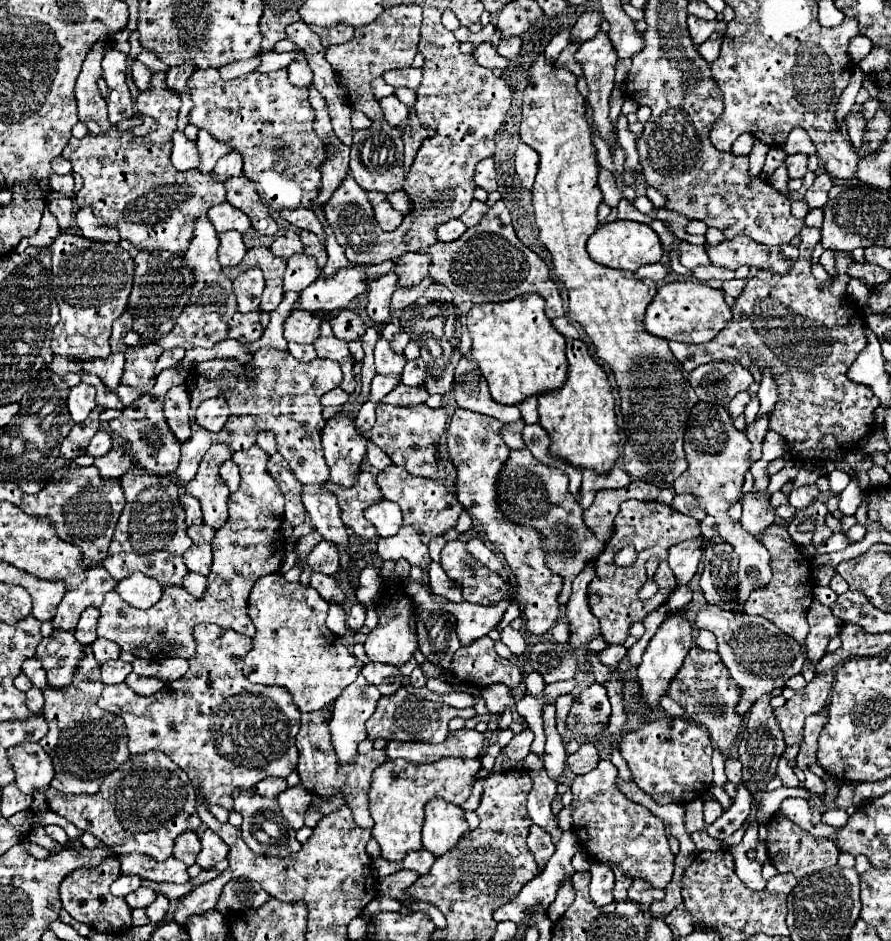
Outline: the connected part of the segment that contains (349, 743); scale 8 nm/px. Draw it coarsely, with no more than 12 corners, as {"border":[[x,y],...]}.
{"border":[[356,677],[334,701],[330,733],[342,763],[356,755],[380,693]]}

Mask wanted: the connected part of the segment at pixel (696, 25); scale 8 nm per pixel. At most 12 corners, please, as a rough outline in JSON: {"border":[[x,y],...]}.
{"border":[[688,15],[692,43],[702,45],[714,31],[724,33],[724,21],[704,21]]}

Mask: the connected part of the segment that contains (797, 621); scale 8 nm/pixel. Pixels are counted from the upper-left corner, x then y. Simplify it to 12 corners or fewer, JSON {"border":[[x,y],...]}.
{"border":[[784,525],[760,535],[772,579],[744,603],[804,645],[812,557]]}

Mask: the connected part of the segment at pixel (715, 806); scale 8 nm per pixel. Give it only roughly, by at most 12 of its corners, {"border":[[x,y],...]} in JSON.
{"border":[[702,799],[706,825],[712,825],[724,809],[714,799]]}

